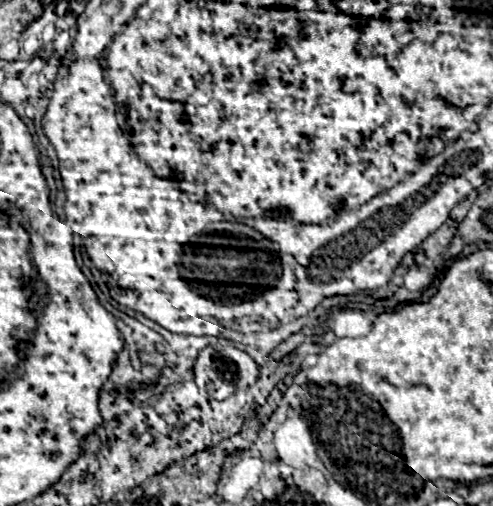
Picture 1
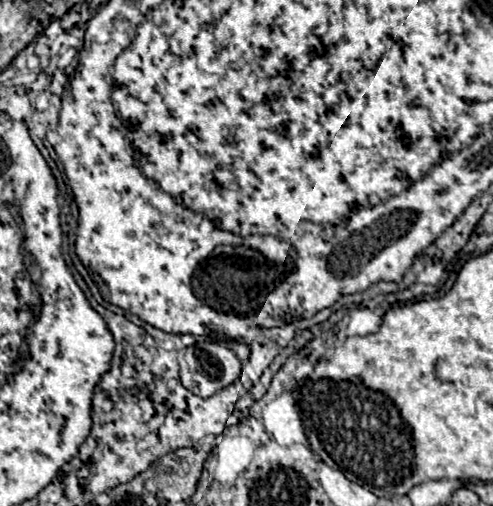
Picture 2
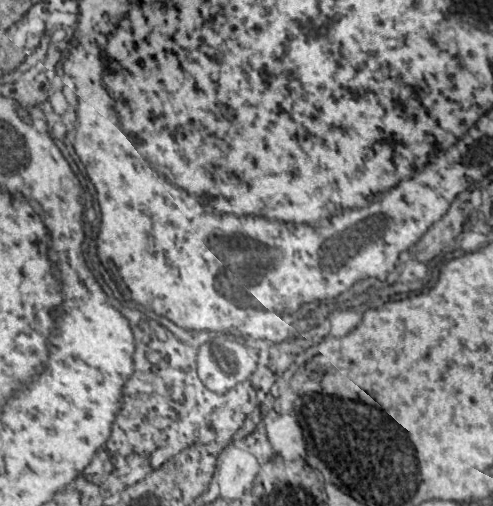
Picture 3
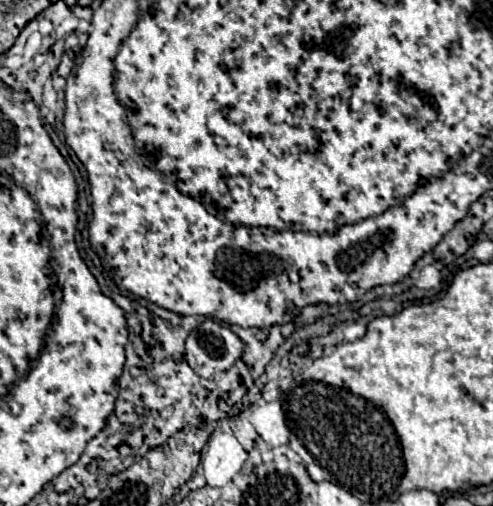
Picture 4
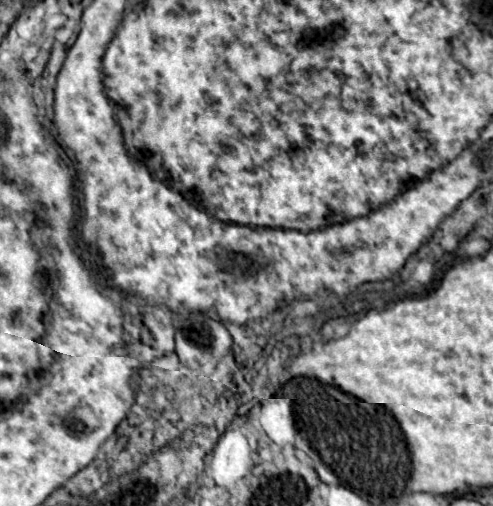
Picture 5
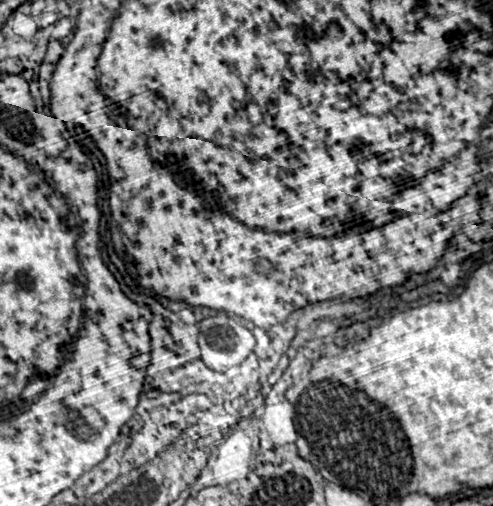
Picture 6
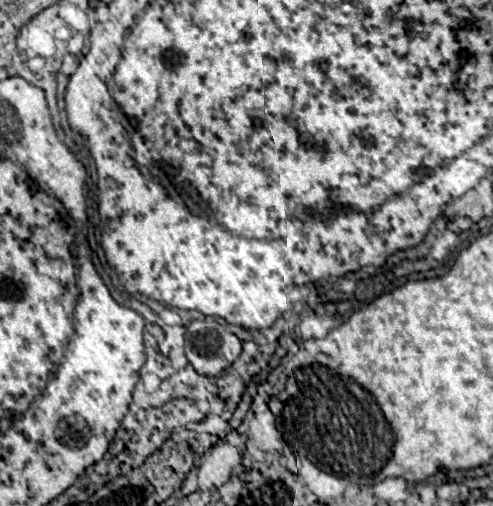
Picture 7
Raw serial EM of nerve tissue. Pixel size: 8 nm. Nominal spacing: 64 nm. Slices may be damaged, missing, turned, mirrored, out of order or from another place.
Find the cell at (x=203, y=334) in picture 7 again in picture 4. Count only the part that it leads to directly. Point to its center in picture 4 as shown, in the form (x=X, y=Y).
(x=211, y=347)

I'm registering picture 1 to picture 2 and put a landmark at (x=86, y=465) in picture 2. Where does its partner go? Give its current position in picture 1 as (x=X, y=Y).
(x=102, y=463)

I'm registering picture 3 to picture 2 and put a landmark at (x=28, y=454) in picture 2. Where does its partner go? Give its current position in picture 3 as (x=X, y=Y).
(x=45, y=454)

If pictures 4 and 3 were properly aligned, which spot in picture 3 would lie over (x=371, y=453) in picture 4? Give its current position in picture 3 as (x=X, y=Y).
(x=383, y=463)

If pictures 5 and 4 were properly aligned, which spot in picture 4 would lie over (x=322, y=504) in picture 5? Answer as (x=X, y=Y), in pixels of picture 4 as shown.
(x=312, y=502)

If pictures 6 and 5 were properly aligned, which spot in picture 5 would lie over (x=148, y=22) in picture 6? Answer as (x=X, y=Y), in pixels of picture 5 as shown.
(x=152, y=24)

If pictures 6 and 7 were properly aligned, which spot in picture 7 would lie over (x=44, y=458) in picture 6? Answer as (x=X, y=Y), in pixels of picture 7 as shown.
(x=31, y=467)

